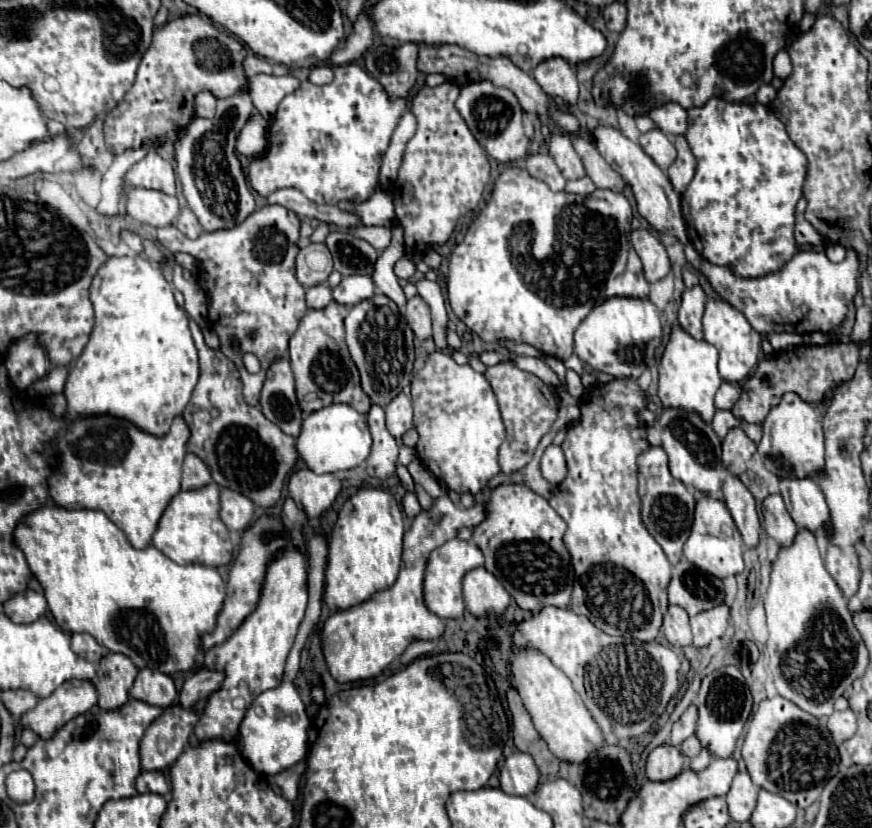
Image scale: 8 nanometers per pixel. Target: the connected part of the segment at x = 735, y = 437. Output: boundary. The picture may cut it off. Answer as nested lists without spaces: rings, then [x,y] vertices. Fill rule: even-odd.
[[[734,428],[722,440],[722,462],[724,468],[732,474],[742,474],[746,470],[748,460],[754,456],[756,444],[744,434],[742,428]]]

